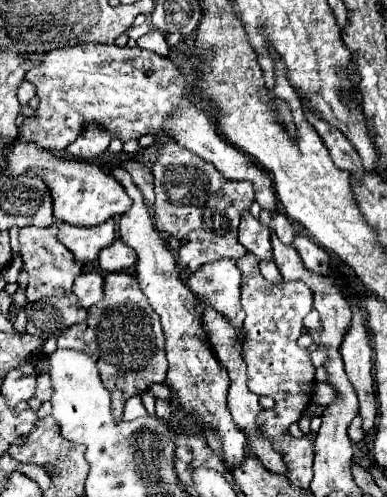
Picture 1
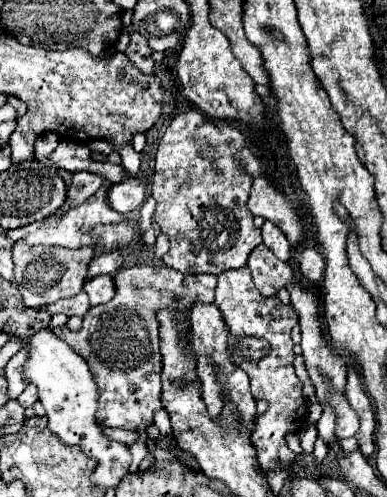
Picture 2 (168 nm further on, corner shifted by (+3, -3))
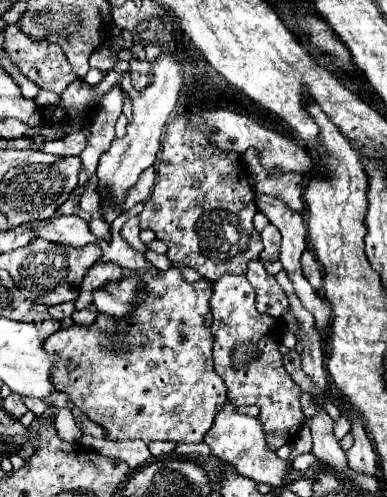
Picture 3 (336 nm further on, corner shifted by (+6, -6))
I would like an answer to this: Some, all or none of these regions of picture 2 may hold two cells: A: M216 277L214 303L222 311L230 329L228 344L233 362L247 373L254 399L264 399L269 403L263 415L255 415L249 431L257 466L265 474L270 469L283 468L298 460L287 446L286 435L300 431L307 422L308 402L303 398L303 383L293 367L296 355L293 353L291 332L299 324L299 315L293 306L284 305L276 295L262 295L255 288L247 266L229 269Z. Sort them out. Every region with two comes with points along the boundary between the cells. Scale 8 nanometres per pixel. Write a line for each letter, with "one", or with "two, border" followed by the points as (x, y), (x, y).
A: one

